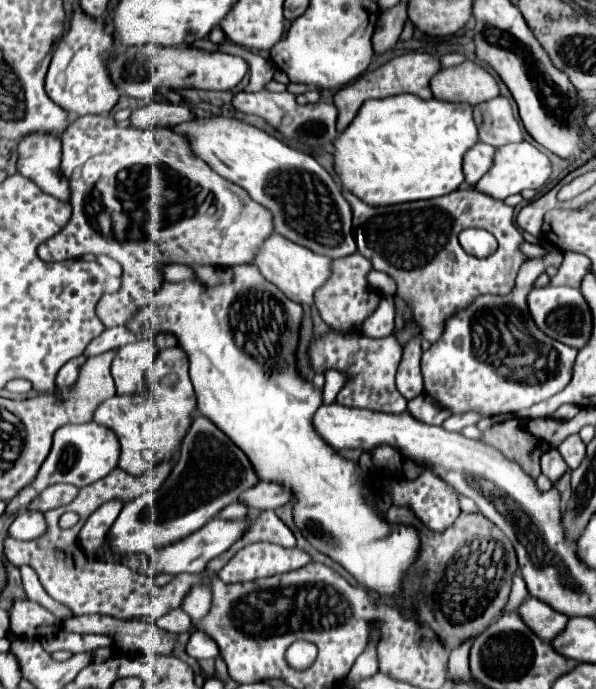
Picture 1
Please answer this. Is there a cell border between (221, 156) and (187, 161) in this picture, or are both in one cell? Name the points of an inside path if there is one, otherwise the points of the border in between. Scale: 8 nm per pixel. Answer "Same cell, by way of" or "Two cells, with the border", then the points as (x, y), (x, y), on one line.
Two cells, with the border (183, 134), (190, 138), (191, 148), (198, 157), (208, 162), (209, 166), (214, 168), (214, 171), (217, 171), (221, 176), (233, 182)

